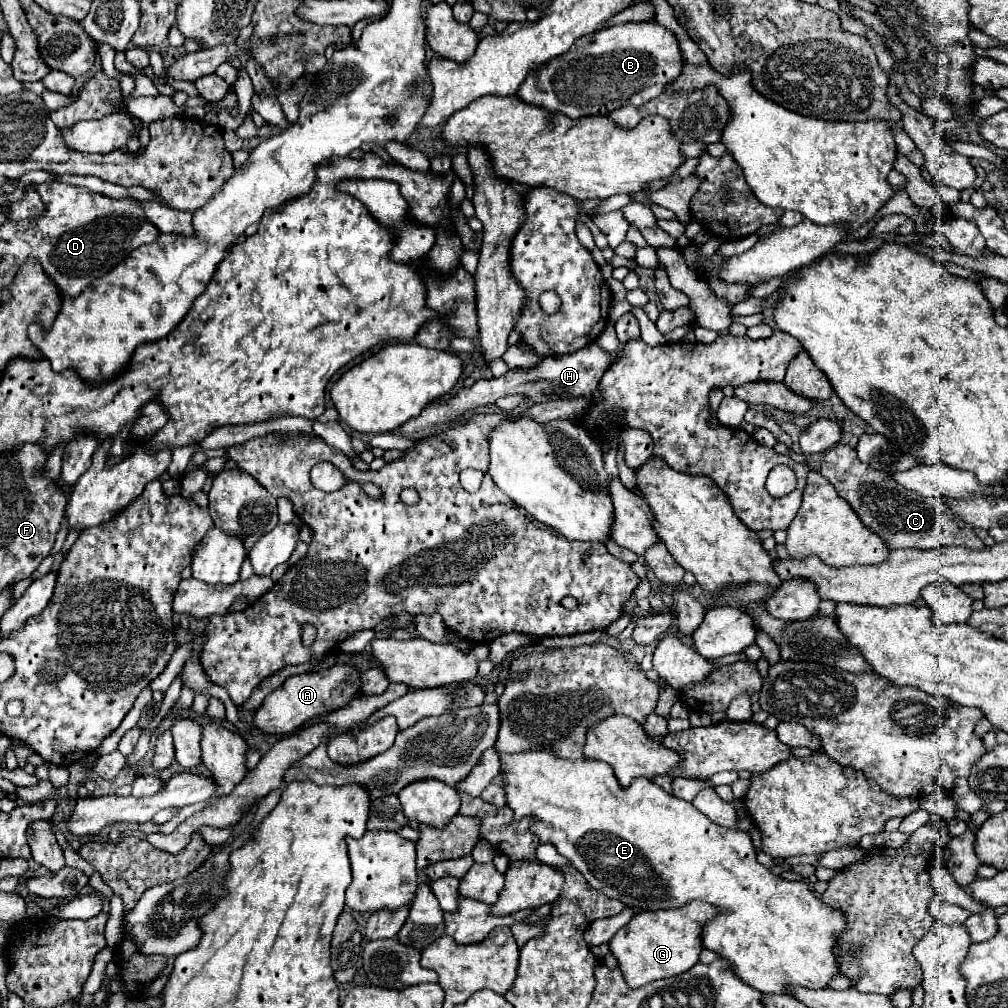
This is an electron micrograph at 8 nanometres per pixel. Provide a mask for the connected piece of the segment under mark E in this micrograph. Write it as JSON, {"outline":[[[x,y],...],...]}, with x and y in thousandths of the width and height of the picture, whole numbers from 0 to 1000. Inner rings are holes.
{"outline":[[[544,745],[496,751],[498,765],[502,765],[502,797],[510,805],[510,811],[528,811],[528,824],[536,830],[536,836],[550,836],[554,846],[565,852],[579,872],[601,890],[639,904],[671,902],[688,892],[714,900],[712,910],[698,920],[696,936],[700,941],[722,951],[732,969],[756,985],[780,985],[784,977],[819,981],[833,967],[827,939],[833,936],[835,924],[839,924],[839,908],[815,896],[798,874],[778,874],[754,858],[742,826],[706,816],[687,797],[661,787],[643,773],[631,773],[619,783],[607,761],[597,755],[562,755]]]}

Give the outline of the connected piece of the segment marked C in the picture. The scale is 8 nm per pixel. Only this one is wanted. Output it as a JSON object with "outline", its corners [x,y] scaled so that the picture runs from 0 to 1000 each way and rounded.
{"outline":[[[829,441],[819,447],[813,469],[827,481],[831,491],[845,501],[855,519],[871,529],[883,545],[929,545],[935,541],[956,541],[962,545],[976,543],[974,535],[968,533],[964,525],[954,525],[954,517],[938,513],[942,505],[937,495],[919,495],[907,487],[893,483],[877,467],[869,467],[863,461],[857,461],[849,453],[849,447],[841,441]]]}

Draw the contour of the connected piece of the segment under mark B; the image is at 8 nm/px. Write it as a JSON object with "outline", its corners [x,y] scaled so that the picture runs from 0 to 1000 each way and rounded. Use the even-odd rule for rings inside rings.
{"outline":[[[651,19],[637,23],[615,23],[573,39],[573,43],[569,43],[569,47],[565,47],[563,53],[546,59],[540,66],[534,68],[536,84],[528,84],[528,74],[526,74],[522,78],[526,84],[522,84],[520,80],[512,94],[522,102],[540,106],[544,110],[558,110],[567,118],[573,118],[577,114],[603,114],[605,110],[611,110],[617,104],[633,106],[653,96],[663,84],[667,84],[673,78],[673,74],[677,72],[677,64],[679,64],[679,55],[675,49],[675,41],[665,29],[653,25]]]}

